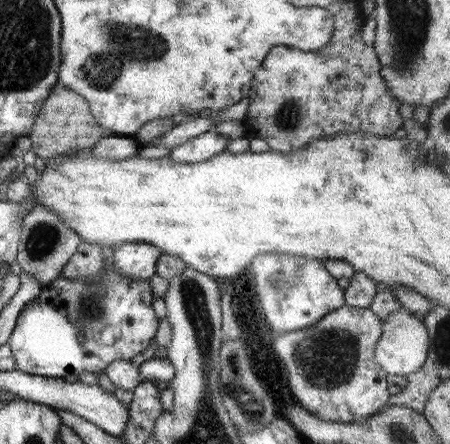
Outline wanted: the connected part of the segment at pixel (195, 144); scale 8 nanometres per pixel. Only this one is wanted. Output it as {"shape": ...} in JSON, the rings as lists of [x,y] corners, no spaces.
{"shape":[[[215,130],[201,133],[201,136],[187,140],[181,146],[170,150],[169,157],[181,164],[197,164],[208,161],[212,156],[221,154],[227,148],[229,139]]]}

